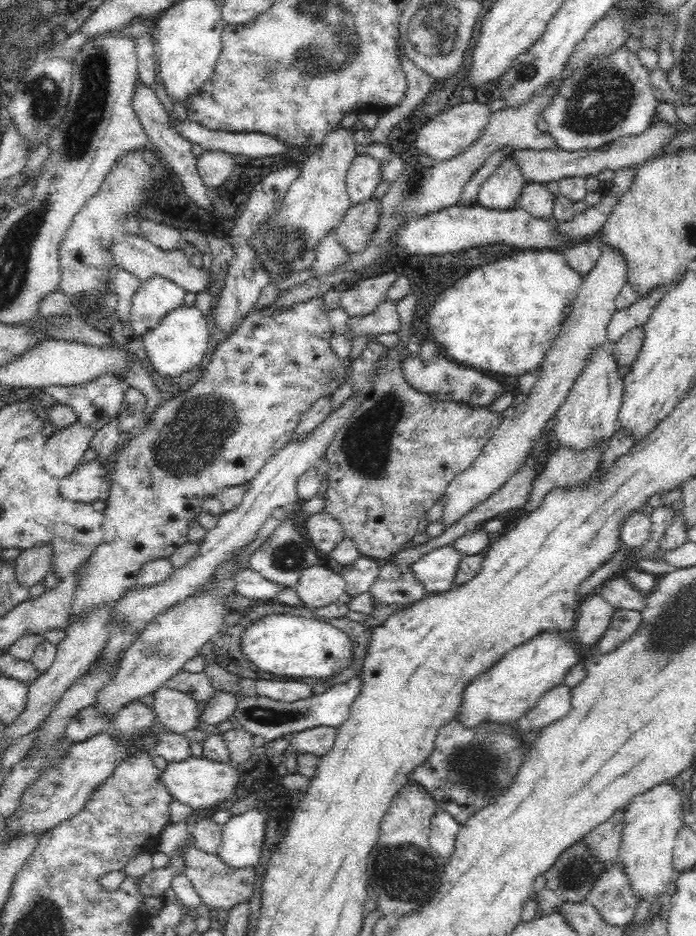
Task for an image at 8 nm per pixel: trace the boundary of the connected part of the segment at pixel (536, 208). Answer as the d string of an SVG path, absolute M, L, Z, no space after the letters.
M526 183L515 207L537 218L553 217L555 196L542 183Z

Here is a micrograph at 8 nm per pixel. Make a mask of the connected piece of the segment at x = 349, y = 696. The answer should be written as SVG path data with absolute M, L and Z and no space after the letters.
M359 671L350 680L332 685L324 693L314 695L306 700L282 702L260 695L242 696L237 701L236 710L232 715L246 731L252 733L253 736L263 736L268 741L276 740L284 734L306 731L307 728L339 727L344 724L345 720L348 720L352 703L361 691L362 684Z

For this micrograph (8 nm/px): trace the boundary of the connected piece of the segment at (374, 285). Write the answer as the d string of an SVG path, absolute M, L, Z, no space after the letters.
M390 270L350 283L350 286L341 292L340 306L348 317L364 317L371 314L383 303L384 294L388 292L396 276L396 273Z

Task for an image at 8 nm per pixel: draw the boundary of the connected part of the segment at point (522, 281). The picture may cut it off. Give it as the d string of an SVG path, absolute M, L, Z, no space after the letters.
M551 249L518 252L512 258L483 264L444 288L430 304L428 324L434 342L438 342L438 346L442 346L454 361L466 362L466 367L517 377L536 372L546 356L546 350L551 347L572 311L582 279L583 275L568 264L563 253Z

